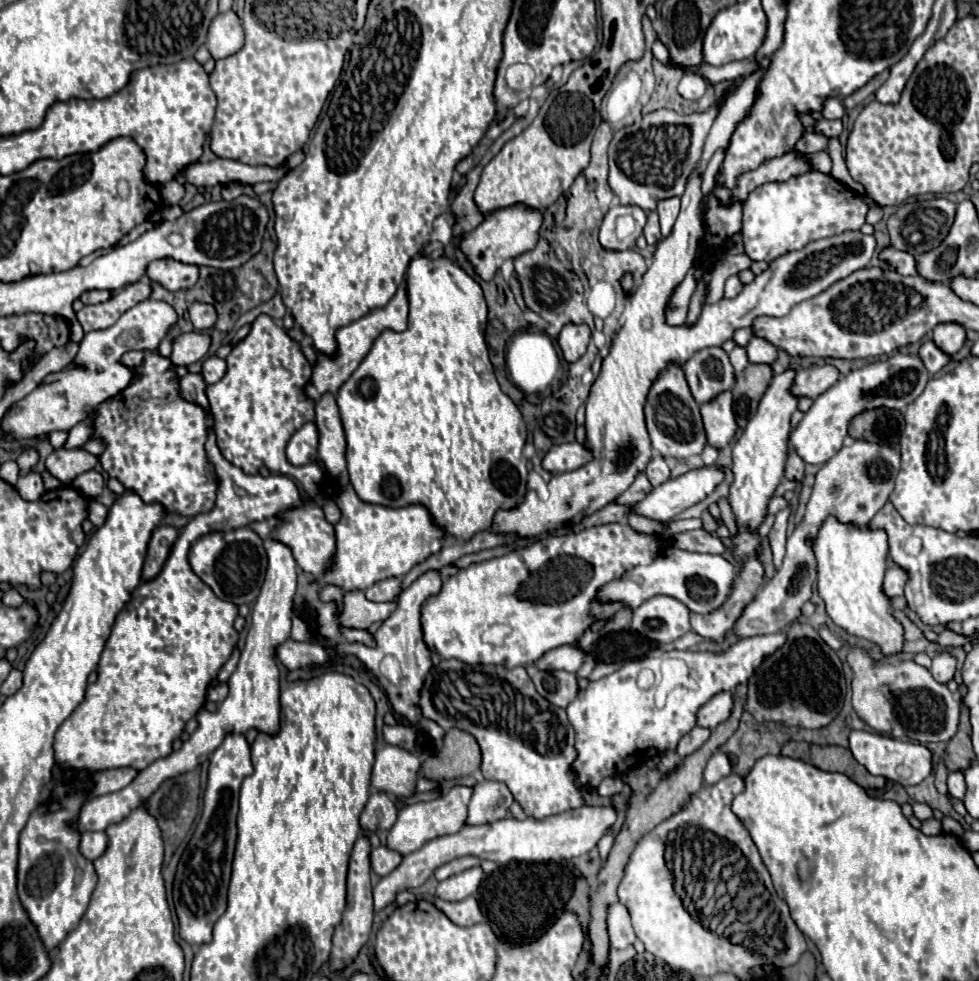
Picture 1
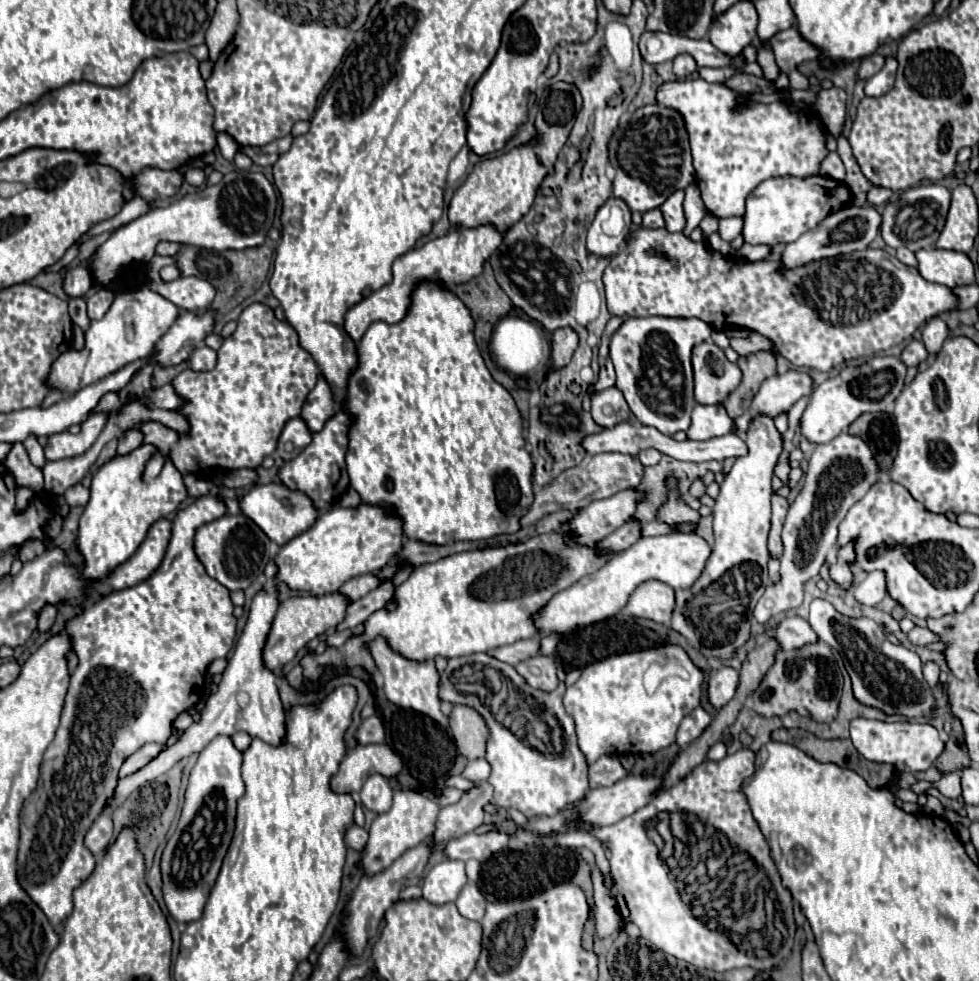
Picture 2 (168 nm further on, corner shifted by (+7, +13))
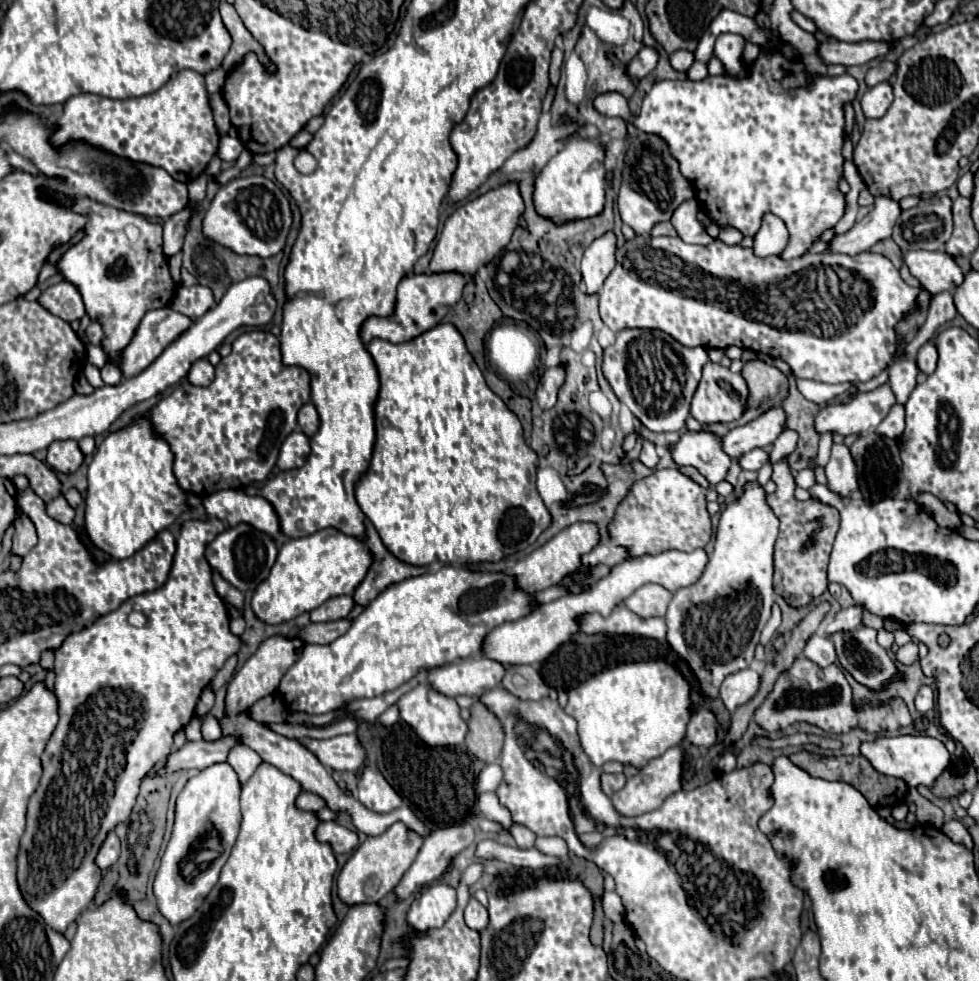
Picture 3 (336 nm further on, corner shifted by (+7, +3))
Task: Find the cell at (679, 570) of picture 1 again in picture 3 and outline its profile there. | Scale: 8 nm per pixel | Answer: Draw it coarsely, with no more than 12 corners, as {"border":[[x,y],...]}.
{"border":[[705,550],[631,556],[579,594],[497,626],[483,656],[545,662],[579,630],[637,588],[693,586]]}

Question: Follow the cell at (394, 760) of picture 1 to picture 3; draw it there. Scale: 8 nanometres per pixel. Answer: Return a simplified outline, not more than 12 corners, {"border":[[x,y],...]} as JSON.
{"border":[[301,792],[297,808],[319,812],[325,800],[313,792]]}

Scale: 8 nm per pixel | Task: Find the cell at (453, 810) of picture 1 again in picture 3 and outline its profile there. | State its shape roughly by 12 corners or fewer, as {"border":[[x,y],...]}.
{"border":[[401,822],[369,836],[337,878],[351,906],[379,902],[417,858]]}

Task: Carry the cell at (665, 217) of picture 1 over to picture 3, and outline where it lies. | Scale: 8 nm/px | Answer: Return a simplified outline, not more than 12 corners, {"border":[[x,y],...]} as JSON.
{"border":[[685,200],[671,216],[687,244],[711,244],[697,220],[697,202]]}

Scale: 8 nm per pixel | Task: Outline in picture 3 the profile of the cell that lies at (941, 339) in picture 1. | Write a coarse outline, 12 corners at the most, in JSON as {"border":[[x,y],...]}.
{"border":[[933,342],[919,348],[917,366],[933,374],[937,366],[937,348]]}

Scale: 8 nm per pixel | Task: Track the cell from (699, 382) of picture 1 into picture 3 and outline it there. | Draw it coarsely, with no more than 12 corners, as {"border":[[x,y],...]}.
{"border":[[721,364],[703,366],[691,416],[701,424],[743,414],[747,384]]}

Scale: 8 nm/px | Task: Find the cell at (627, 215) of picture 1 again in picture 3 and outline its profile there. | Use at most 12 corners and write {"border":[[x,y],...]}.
{"border":[[617,236],[593,240],[581,260],[585,292],[601,290],[617,264]]}

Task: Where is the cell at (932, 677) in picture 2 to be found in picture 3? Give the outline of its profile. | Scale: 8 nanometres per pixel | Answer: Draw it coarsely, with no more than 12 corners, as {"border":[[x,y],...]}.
{"border":[[921,686],[915,708],[925,714],[935,708],[931,686]]}

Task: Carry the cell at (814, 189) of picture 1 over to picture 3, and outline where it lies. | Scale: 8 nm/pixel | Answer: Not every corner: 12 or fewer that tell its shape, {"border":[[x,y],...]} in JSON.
{"border":[[767,212],[753,236],[755,256],[777,256],[789,244],[789,230]]}

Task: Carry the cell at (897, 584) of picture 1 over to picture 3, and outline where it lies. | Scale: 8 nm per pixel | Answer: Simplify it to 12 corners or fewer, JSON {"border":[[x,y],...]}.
{"border":[[861,604],[841,610],[827,634],[855,630],[863,620]]}

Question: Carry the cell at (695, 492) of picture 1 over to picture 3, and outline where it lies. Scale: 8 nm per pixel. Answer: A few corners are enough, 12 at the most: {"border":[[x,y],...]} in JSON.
{"border":[[571,524],[507,572],[541,592],[601,542],[597,524]]}

